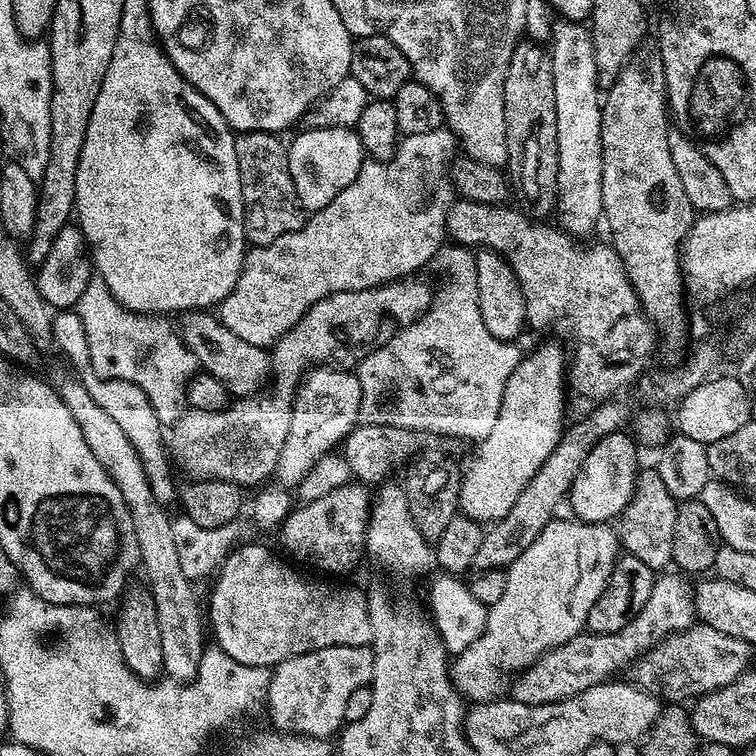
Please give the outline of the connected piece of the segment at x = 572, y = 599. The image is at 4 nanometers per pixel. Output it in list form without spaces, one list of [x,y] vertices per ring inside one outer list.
[[[575,518],[560,519],[552,519],[546,530],[542,530],[542,534],[538,534],[538,538],[534,538],[534,542],[530,542],[530,546],[526,546],[526,550],[522,550],[522,554],[518,554],[518,558],[507,568],[506,590],[502,598],[488,608],[481,637],[451,661],[452,686],[465,701],[497,699],[501,695],[500,683],[504,679],[507,681],[515,677],[550,649],[570,642],[570,638],[585,631],[590,606],[598,602],[598,594],[602,594],[621,555],[620,538],[617,529],[608,524],[584,524]]]

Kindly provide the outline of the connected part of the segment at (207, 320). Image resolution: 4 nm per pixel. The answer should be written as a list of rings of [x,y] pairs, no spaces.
[[[193,310],[183,313],[178,331],[187,346],[196,356],[199,367],[218,378],[233,397],[259,393],[269,383],[272,374],[272,358],[267,348],[259,348],[251,342],[242,342],[221,322],[219,315],[208,310]]]

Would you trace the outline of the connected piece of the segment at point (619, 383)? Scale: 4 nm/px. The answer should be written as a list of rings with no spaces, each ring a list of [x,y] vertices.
[[[463,198],[457,201],[457,204],[455,201],[448,209],[447,235],[451,239],[453,236],[457,245],[467,246],[472,250],[497,252],[508,263],[522,286],[529,329],[557,328],[572,339],[570,363],[566,368],[571,391],[573,388],[578,395],[585,396],[591,402],[604,402],[623,393],[620,391],[627,384],[634,383],[643,374],[656,344],[658,348],[658,336],[652,321],[640,307],[640,299],[636,296],[634,286],[628,281],[624,263],[620,261],[615,248],[607,243],[581,242],[551,223],[548,225],[544,224],[548,222],[537,222],[519,207],[516,209],[499,204],[483,204]]]

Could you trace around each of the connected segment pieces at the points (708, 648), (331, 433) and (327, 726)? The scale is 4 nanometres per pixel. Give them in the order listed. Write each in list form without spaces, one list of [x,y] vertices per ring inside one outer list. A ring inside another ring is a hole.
[[[696,622],[685,632],[673,632],[667,640],[660,641],[643,659],[633,664],[630,680],[637,688],[644,688],[651,696],[665,701],[691,701],[722,686],[730,686],[730,682],[749,671],[752,652],[753,645],[742,638],[730,638],[730,634],[722,634],[722,630]]]
[[[316,366],[305,375],[292,402],[290,434],[276,463],[275,479],[284,486],[298,486],[322,457],[329,455],[357,427],[360,404],[365,403],[360,379],[351,371],[339,372],[333,366]]]
[[[326,646],[322,650],[287,656],[270,672],[266,705],[268,704],[268,716],[272,719],[271,727],[301,738],[323,740],[335,737],[345,723],[346,702],[350,699],[350,694],[354,690],[371,685],[373,670],[374,654],[368,646]]]

